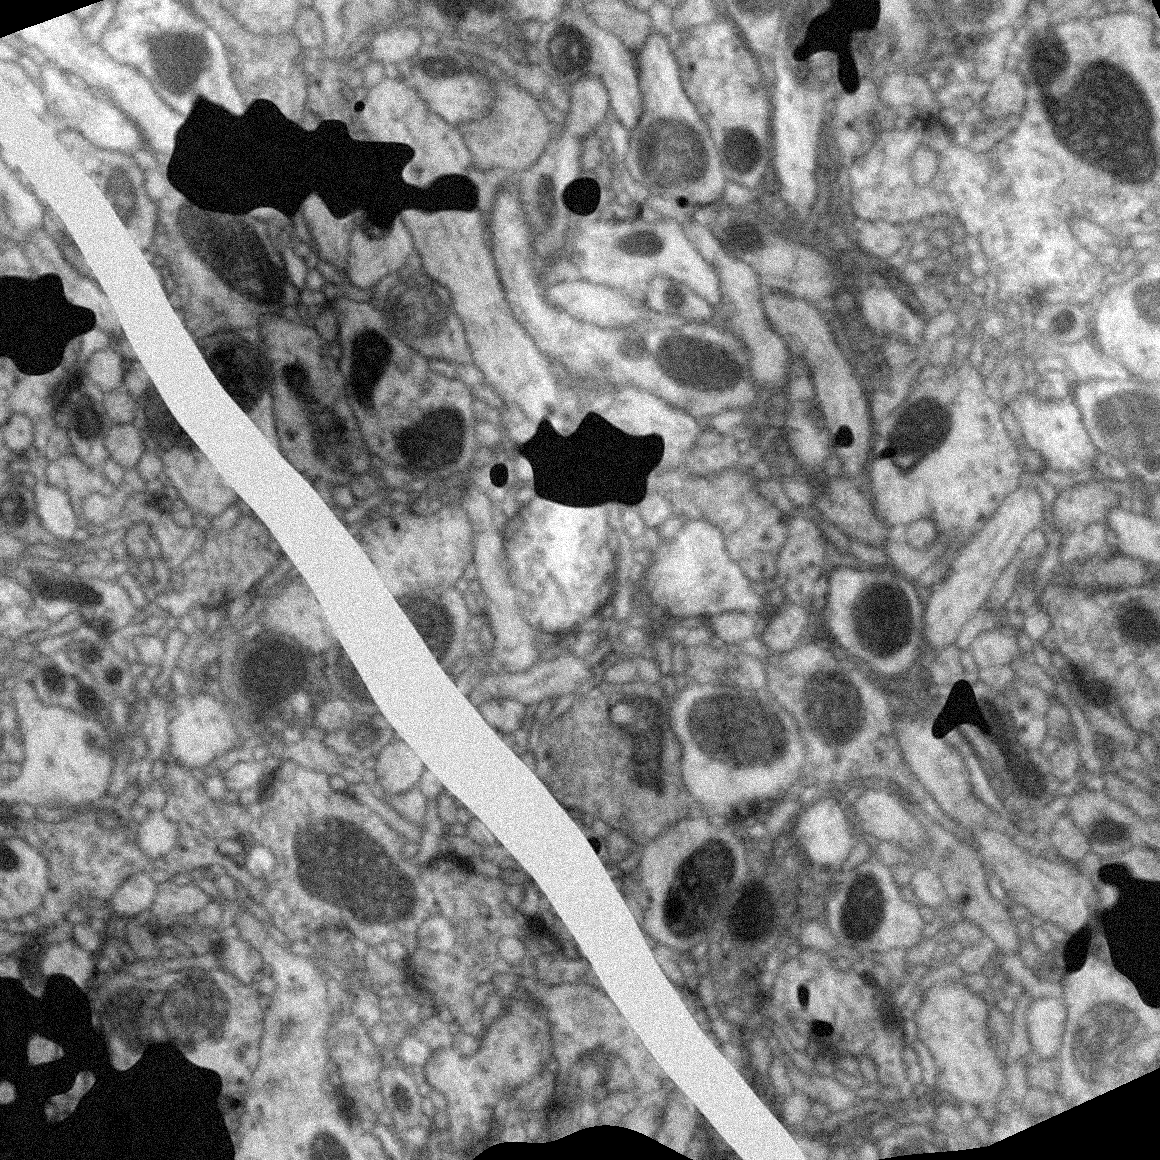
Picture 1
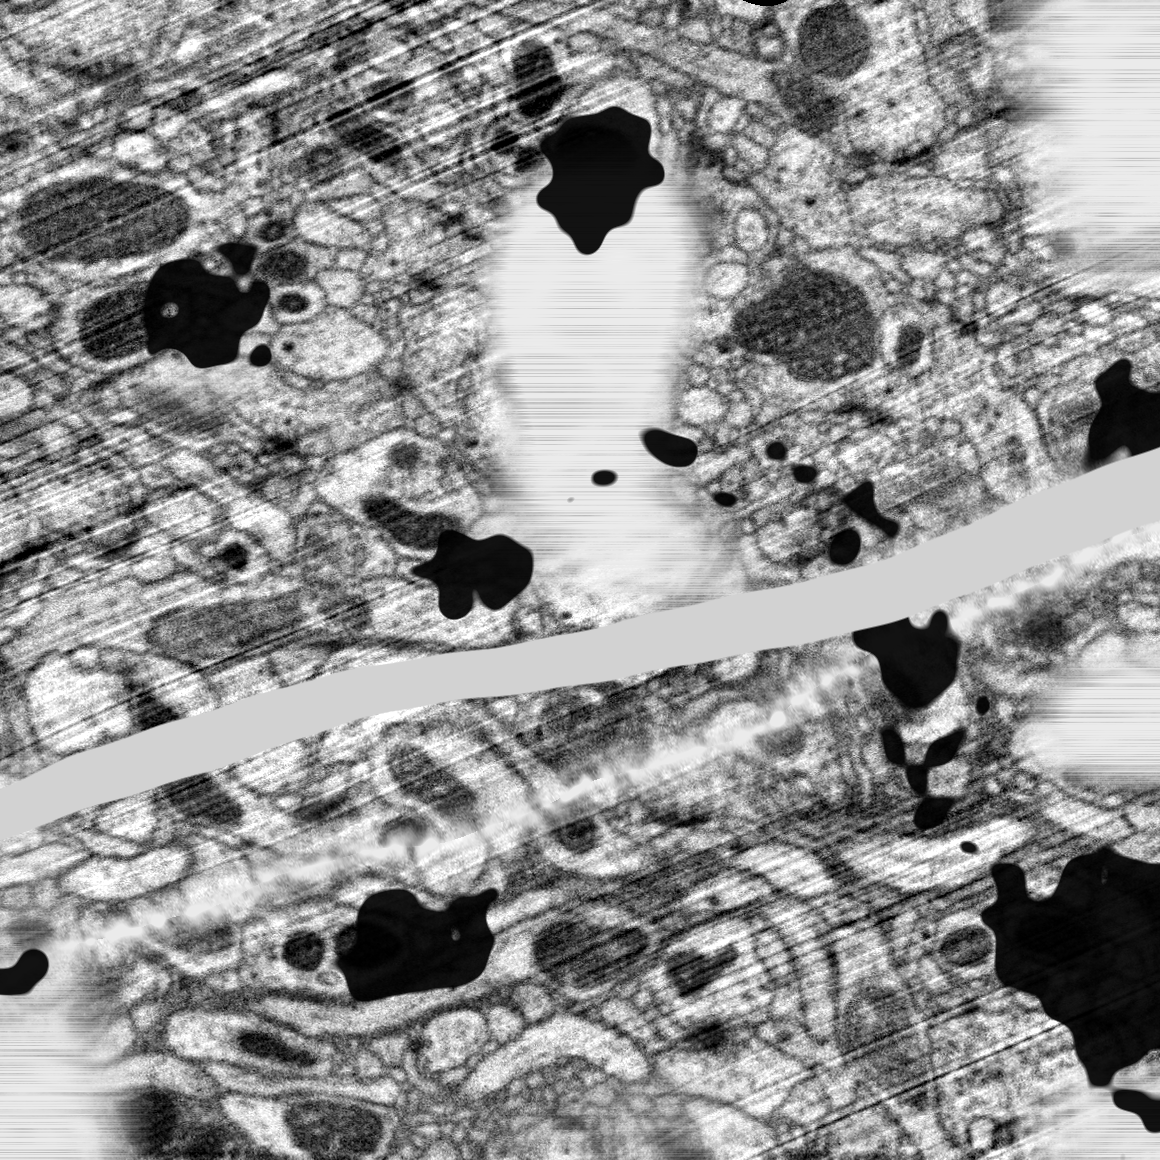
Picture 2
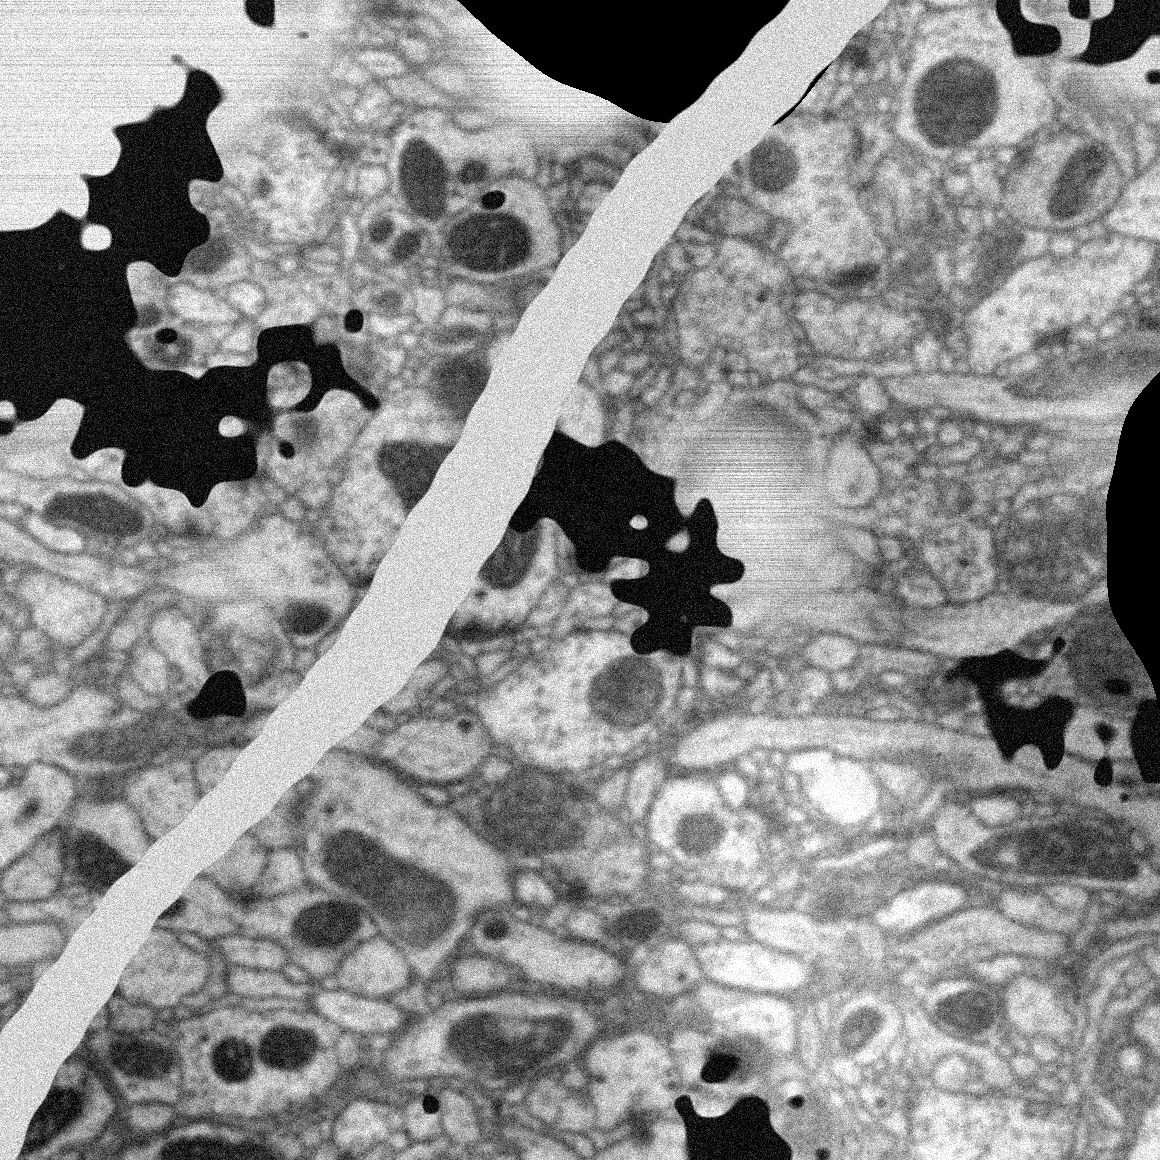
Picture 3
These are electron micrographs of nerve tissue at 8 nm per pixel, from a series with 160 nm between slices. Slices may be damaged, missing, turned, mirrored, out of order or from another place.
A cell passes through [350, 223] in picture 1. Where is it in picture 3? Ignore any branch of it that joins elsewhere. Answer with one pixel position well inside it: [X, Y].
[65, 612]

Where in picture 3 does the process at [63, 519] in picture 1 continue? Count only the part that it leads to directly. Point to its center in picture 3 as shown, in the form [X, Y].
[244, 295]

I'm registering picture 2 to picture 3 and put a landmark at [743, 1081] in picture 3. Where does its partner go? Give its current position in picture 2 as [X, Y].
[836, 997]

